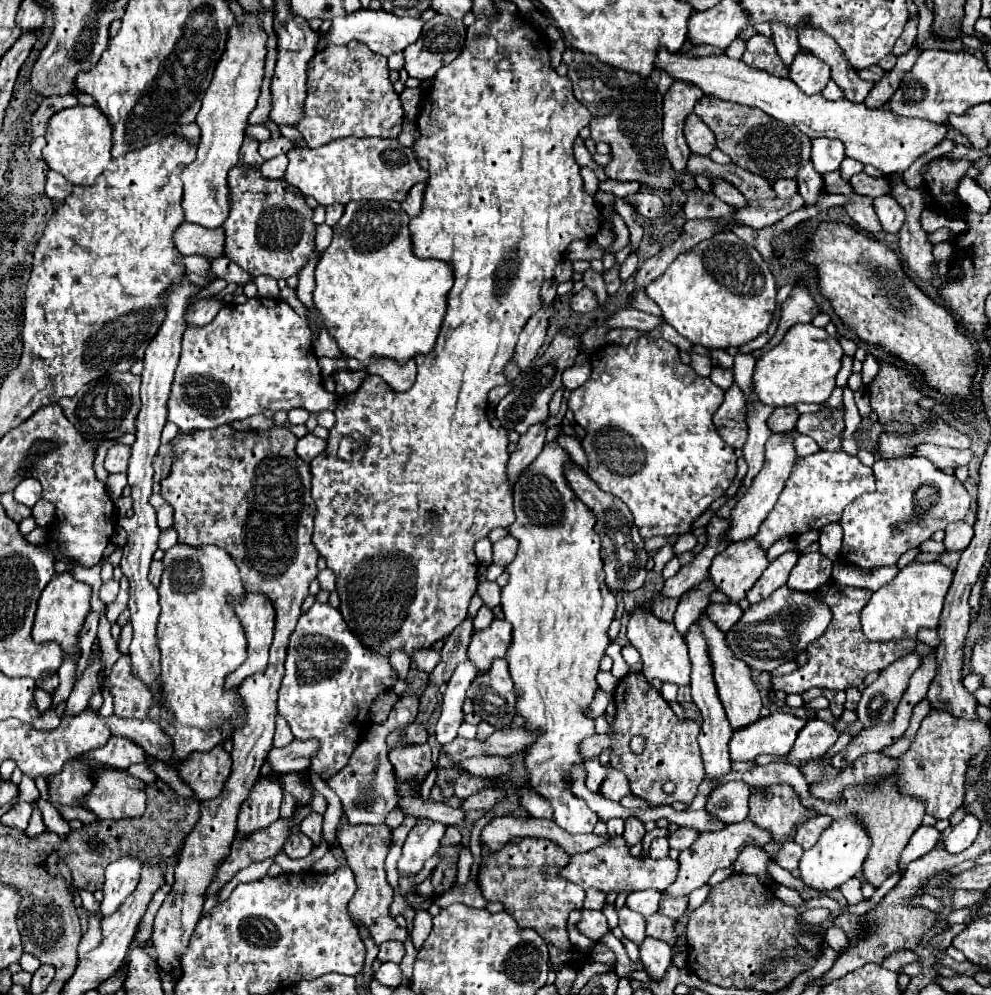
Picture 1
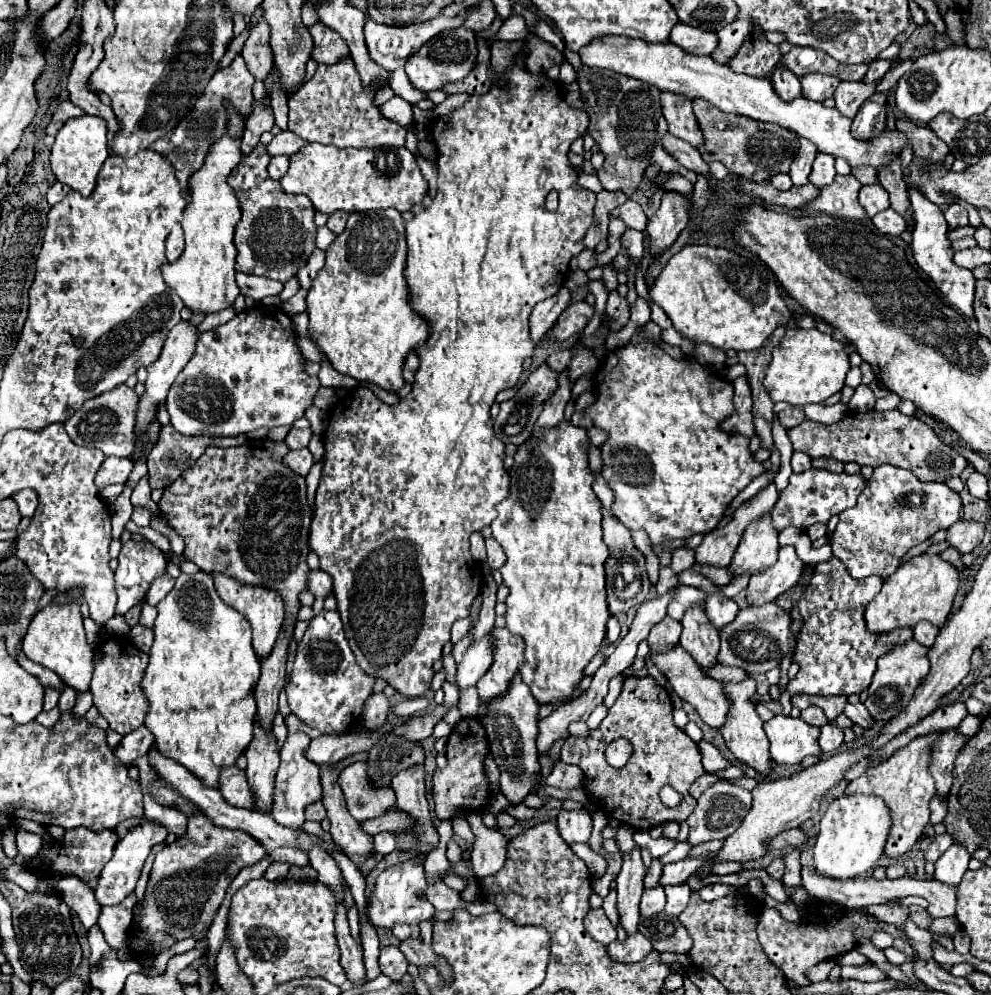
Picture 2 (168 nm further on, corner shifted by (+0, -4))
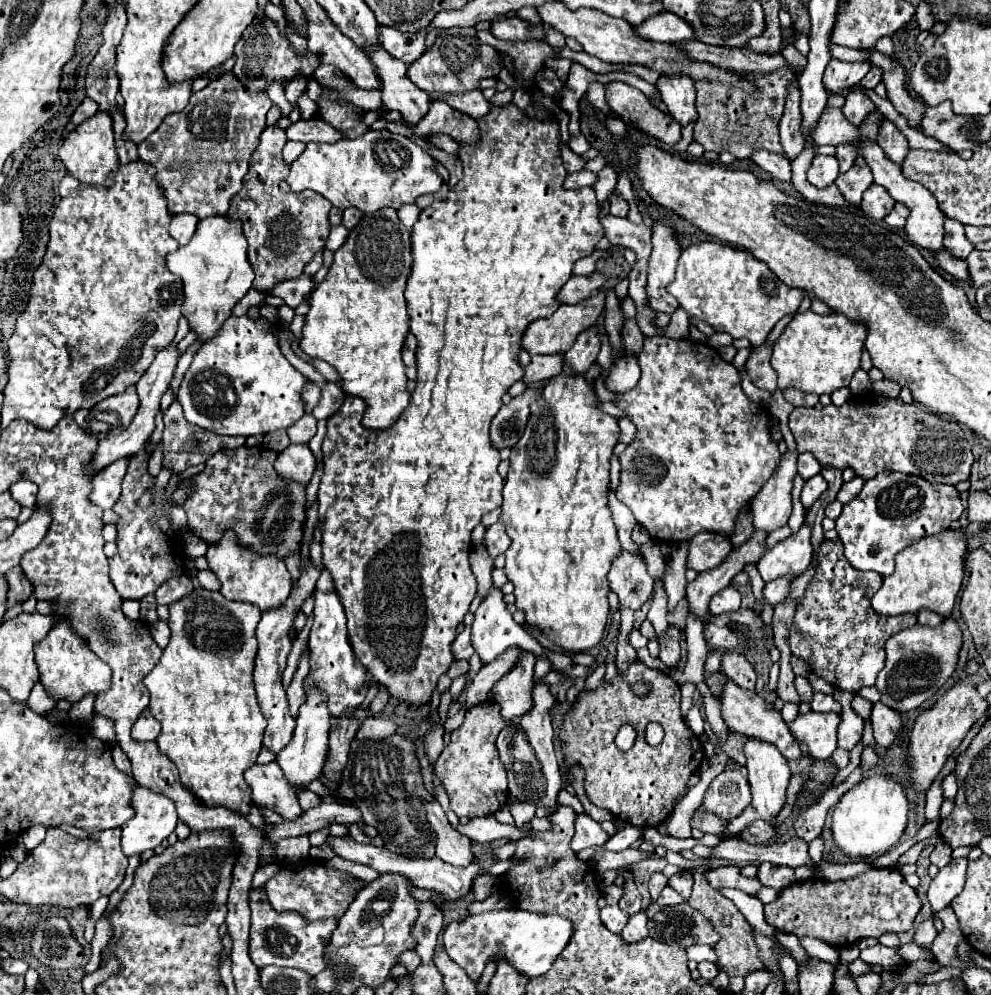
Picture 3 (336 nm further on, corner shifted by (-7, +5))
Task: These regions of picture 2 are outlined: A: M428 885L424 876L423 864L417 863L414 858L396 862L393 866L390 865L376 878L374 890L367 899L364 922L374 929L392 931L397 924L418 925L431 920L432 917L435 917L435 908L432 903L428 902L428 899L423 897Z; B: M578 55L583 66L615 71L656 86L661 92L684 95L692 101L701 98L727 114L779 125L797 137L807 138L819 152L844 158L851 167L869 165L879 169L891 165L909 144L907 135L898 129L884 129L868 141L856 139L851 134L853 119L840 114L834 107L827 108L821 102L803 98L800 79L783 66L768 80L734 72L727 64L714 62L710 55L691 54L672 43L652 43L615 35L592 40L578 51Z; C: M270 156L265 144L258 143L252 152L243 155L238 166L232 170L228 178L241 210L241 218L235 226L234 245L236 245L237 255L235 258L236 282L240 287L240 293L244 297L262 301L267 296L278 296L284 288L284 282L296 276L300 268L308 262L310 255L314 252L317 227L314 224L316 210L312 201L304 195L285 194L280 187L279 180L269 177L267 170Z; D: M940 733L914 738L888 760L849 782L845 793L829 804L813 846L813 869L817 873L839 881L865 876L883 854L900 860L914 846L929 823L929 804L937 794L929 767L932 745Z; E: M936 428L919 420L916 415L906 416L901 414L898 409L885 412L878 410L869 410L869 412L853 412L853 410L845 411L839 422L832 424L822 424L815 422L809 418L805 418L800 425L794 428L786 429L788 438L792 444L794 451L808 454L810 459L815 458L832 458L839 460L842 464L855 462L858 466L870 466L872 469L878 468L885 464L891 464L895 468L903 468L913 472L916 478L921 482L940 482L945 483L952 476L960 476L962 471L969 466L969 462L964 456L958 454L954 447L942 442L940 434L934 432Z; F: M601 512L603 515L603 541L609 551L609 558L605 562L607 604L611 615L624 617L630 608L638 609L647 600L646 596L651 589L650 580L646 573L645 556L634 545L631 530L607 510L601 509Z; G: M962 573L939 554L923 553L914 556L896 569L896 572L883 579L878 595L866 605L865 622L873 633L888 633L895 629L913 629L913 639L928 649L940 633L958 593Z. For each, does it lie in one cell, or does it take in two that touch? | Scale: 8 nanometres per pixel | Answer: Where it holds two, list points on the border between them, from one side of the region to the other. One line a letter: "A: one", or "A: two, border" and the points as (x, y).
A: one
B: two, border (771, 80), (771, 87), (786, 101), (801, 97)
C: two, border (237, 273), (243, 272), (260, 275), (283, 282)
D: two, border (844, 793), (873, 794), (885, 801), (890, 812), (890, 828), (884, 844), (884, 853)
E: one
F: one
G: two, border (940, 627), (923, 620), (919, 621), (912, 628)

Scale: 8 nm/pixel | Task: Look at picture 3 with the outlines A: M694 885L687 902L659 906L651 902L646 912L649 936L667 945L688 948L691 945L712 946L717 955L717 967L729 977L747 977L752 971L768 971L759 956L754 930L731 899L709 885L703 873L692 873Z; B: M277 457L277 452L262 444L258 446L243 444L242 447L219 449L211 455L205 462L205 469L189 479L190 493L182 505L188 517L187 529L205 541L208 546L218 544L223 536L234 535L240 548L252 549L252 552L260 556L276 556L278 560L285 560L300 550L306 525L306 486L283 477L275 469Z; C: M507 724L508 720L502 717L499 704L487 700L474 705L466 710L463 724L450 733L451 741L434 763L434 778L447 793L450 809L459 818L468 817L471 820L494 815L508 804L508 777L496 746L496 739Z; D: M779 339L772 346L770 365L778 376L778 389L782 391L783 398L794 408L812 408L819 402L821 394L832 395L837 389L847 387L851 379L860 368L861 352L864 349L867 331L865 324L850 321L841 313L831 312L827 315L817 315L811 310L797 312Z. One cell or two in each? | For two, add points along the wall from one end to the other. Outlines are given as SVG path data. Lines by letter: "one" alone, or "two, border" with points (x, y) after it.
A: two, border (685, 902), (692, 908), (697, 909), (717, 933), (719, 937), (712, 946)
B: one
C: one
D: two, border (782, 391), (785, 388), (792, 387), (804, 392), (813, 392), (817, 396)

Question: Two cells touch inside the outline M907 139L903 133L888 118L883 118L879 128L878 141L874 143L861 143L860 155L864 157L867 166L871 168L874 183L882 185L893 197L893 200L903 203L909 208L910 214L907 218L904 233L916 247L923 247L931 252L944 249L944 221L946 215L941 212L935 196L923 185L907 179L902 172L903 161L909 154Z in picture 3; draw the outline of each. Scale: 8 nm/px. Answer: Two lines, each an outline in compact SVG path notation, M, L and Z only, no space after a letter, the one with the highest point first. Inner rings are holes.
M883 118L876 142L885 153L887 160L903 166L903 161L905 156L909 154L910 148L903 133L888 118Z
M877 142L861 143L860 155L866 160L867 166L871 168L874 183L882 185L884 189L889 191L893 200L903 203L905 207L909 208L910 214L904 228L906 238L916 247L923 247L931 252L944 249L944 221L946 215L939 209L935 196L923 185L907 179L903 175L902 166L887 160L885 153L883 153Z

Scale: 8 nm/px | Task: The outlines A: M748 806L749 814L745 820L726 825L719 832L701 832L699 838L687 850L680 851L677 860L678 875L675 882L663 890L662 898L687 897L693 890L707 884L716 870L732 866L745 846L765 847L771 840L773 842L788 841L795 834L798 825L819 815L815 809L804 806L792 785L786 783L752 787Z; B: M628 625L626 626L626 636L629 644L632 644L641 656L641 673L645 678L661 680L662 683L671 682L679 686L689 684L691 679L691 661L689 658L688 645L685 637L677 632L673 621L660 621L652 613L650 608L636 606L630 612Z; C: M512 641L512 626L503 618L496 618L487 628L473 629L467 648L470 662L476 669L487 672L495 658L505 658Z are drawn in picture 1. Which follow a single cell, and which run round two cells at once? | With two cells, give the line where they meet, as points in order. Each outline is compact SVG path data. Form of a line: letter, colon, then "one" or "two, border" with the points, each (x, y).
A: two, border (747, 818), (762, 829), (765, 829), (770, 834), (771, 839)
B: one
C: one

